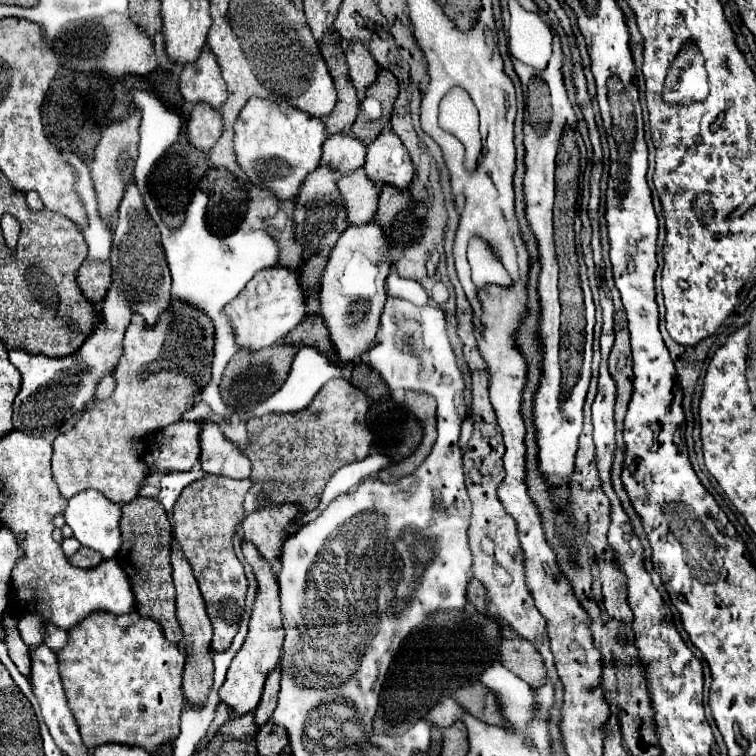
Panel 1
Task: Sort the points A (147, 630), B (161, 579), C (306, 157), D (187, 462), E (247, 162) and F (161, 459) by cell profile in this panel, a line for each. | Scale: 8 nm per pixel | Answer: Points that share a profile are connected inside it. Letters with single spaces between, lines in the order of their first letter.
A
B
C E
D F

